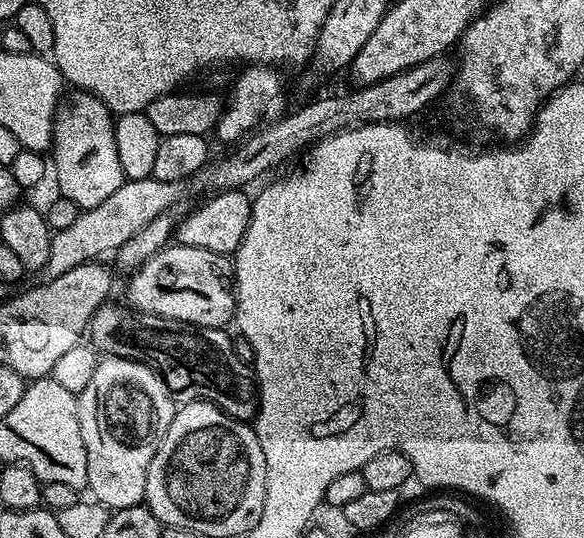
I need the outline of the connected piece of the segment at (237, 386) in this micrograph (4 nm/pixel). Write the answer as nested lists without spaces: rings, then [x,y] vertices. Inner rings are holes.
[[[113,304],[102,305],[93,312],[93,317],[89,320],[87,337],[94,349],[111,357],[132,358],[134,355],[145,355],[141,354],[145,352],[153,353],[157,345],[161,345],[161,354],[158,355],[156,364],[174,365],[177,368],[177,377],[181,380],[185,401],[209,401],[237,421],[247,423],[256,418],[260,405],[256,376],[252,366],[237,357],[232,336],[228,336],[226,330],[169,323],[164,326],[165,330],[145,329],[134,337],[128,337],[125,333],[133,329],[134,310],[124,304]],[[121,329],[125,333],[121,333]]]

